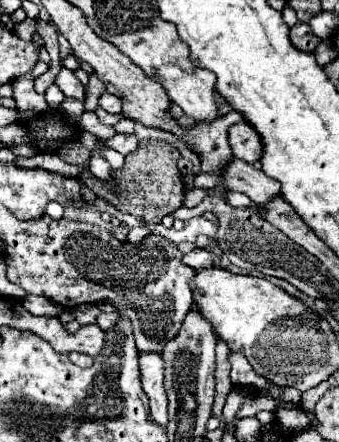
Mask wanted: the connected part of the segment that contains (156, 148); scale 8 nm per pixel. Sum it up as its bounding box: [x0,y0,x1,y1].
[58,141,184,223]

